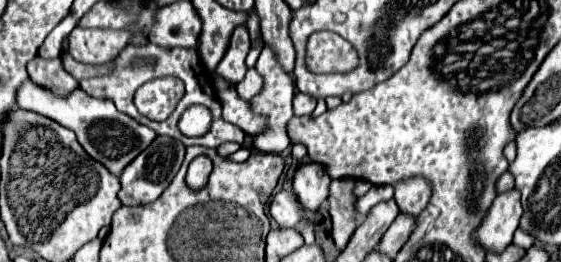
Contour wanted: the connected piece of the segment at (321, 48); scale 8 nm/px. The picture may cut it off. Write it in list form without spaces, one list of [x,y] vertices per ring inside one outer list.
[[[331,31],[315,32],[307,44],[311,72],[347,72],[357,66],[355,48]]]

